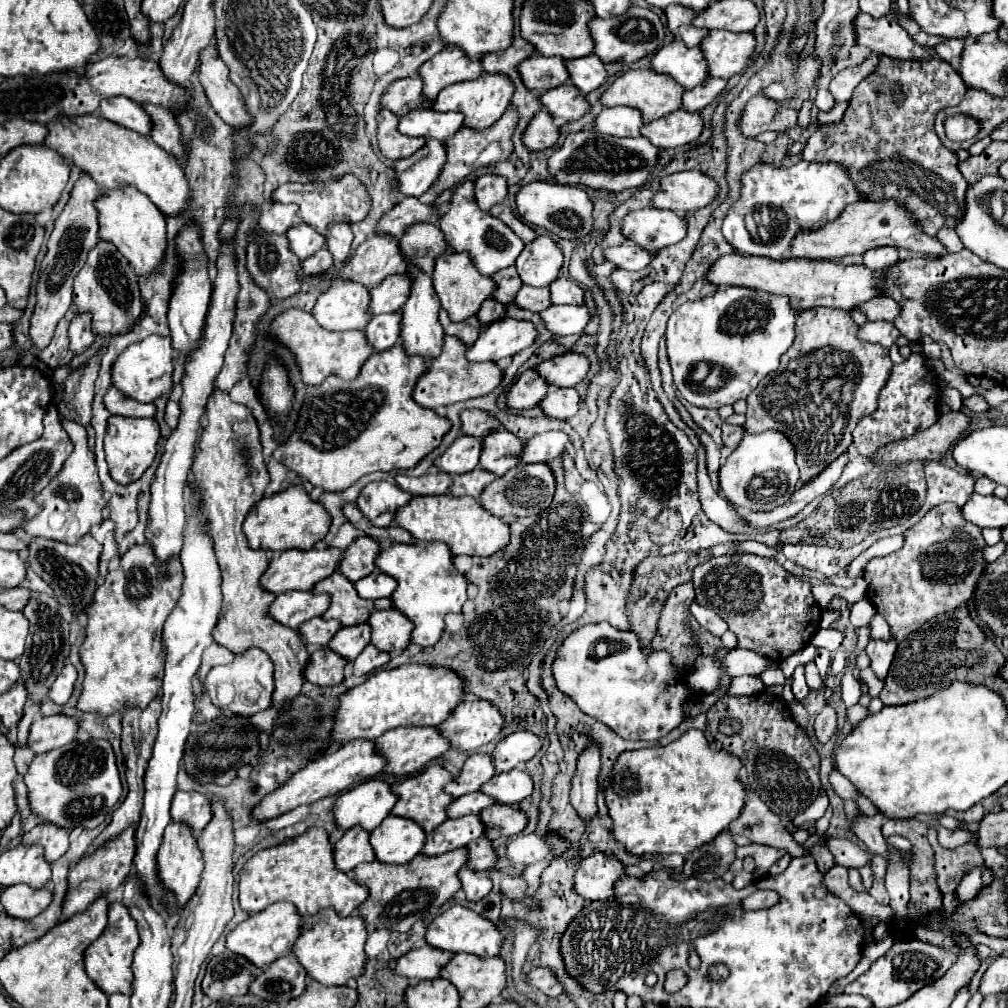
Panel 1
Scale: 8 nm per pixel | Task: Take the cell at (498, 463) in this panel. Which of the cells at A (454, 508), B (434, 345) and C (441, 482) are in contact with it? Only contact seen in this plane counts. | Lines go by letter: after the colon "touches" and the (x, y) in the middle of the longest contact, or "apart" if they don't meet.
A: apart
B: apart
C: apart

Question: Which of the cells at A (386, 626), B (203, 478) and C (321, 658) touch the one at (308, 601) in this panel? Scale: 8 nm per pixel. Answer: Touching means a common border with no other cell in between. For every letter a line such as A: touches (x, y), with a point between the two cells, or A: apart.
A: apart
B: touches (277, 620)
C: apart

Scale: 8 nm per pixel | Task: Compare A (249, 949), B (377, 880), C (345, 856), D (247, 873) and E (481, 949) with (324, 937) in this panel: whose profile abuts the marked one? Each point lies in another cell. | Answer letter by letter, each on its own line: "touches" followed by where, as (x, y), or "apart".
A: touches (299, 935)
B: touches (365, 923)
C: apart
D: touches (328, 907)
E: apart

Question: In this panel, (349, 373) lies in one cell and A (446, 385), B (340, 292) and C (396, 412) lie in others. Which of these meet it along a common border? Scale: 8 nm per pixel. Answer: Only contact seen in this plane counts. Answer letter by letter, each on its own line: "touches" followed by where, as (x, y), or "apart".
A: apart
B: touches (332, 329)
C: touches (341, 377)

